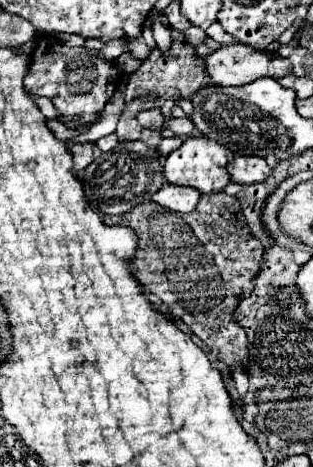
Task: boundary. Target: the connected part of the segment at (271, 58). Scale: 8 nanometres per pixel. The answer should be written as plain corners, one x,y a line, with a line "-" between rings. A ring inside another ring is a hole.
244,43
224,45
224,47
216,49
214,53
210,53
204,59
204,63
206,63
206,71
212,79
212,83
214,85
224,85
224,87
246,85
246,83
252,83
254,79
260,79
260,77
280,79
280,77
290,73
290,61
286,57
280,57
278,53
270,53
270,51
258,51
254,47
246,47

